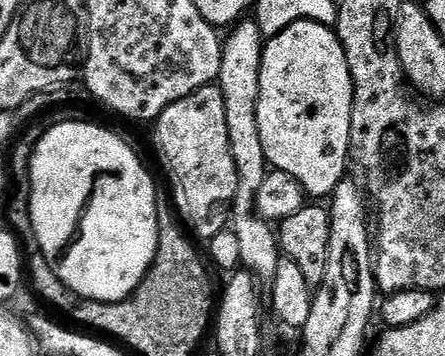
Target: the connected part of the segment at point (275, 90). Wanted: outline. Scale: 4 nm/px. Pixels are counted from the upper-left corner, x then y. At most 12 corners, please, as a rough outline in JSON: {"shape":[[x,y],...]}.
{"shape":[[310,19],[262,48],[267,164],[307,196],[347,178],[354,82]]}

